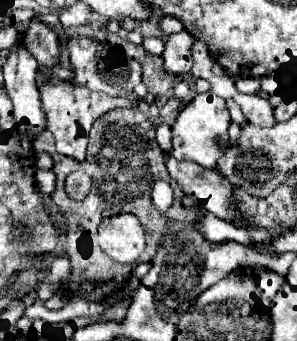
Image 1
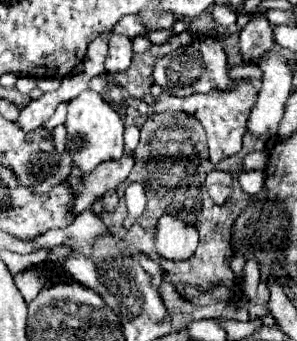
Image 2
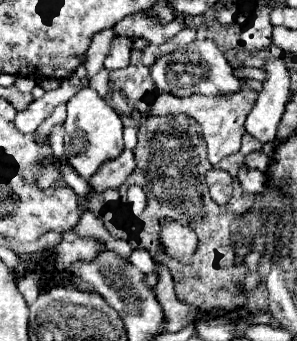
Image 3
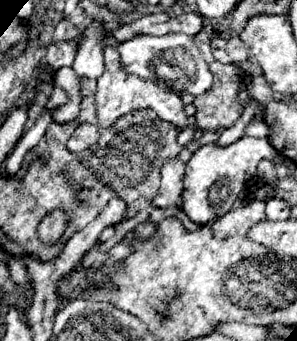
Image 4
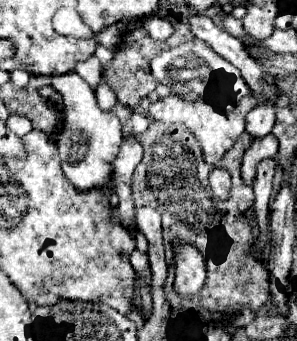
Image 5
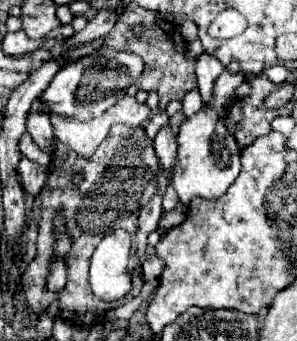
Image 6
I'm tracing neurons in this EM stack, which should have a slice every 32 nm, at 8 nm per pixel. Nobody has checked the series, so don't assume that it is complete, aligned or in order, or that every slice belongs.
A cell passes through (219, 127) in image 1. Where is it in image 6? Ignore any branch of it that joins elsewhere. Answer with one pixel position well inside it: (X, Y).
(208, 155)

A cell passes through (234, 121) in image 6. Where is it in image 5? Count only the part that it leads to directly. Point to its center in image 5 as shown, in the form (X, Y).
(26, 102)

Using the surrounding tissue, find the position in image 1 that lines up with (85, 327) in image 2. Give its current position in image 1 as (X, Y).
(211, 327)

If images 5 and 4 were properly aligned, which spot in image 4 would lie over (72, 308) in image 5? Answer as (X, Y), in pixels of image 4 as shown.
(126, 326)

